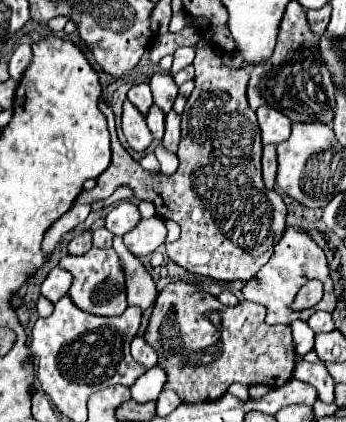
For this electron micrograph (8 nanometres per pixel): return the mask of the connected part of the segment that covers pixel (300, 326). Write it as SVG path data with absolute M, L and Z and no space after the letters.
M301 319L293 321L293 323L291 323L291 329L293 329L295 351L297 351L299 355L305 355L307 351L311 351L311 349L313 349L313 337L315 337L313 329L311 329L305 321L301 321Z

